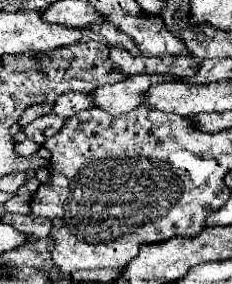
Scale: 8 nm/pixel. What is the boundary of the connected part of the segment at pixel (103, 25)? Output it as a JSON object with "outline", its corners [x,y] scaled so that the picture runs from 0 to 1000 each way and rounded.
{"outline":[[[470,74],[392,85],[384,102],[401,106],[401,113],[435,116],[461,158],[530,165],[578,197],[608,190],[573,141]]]}

